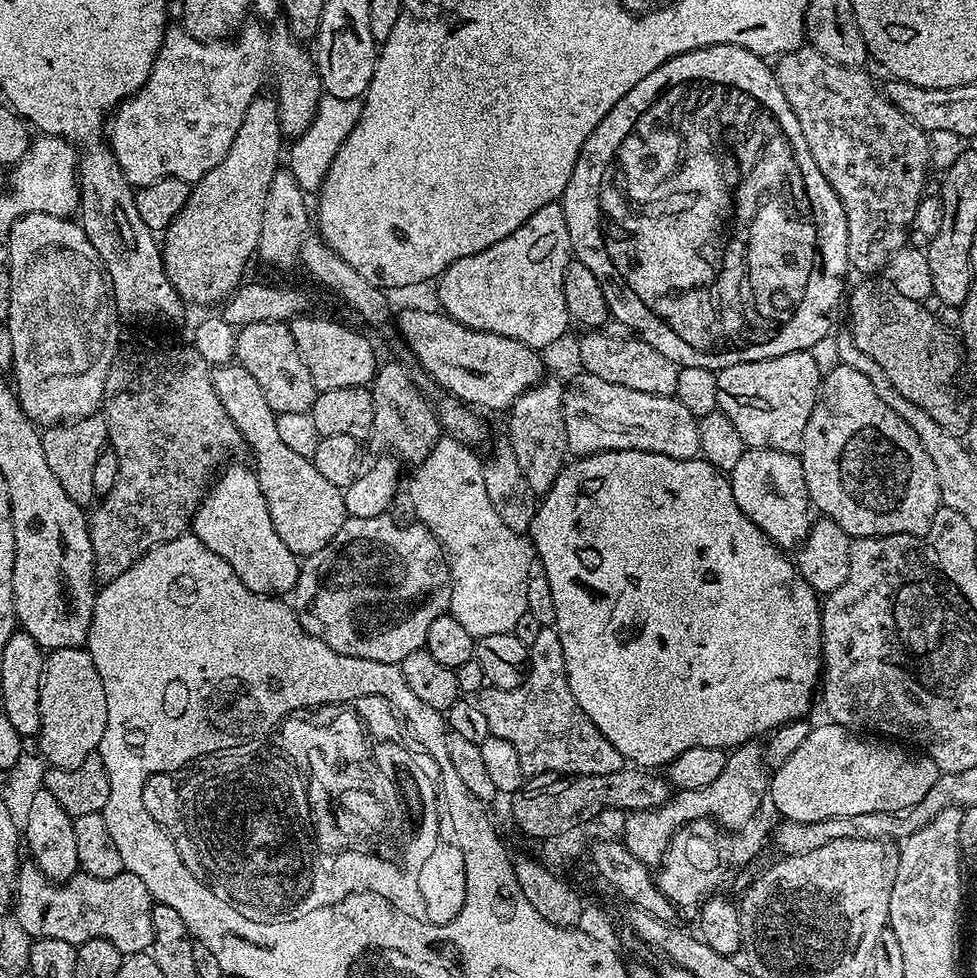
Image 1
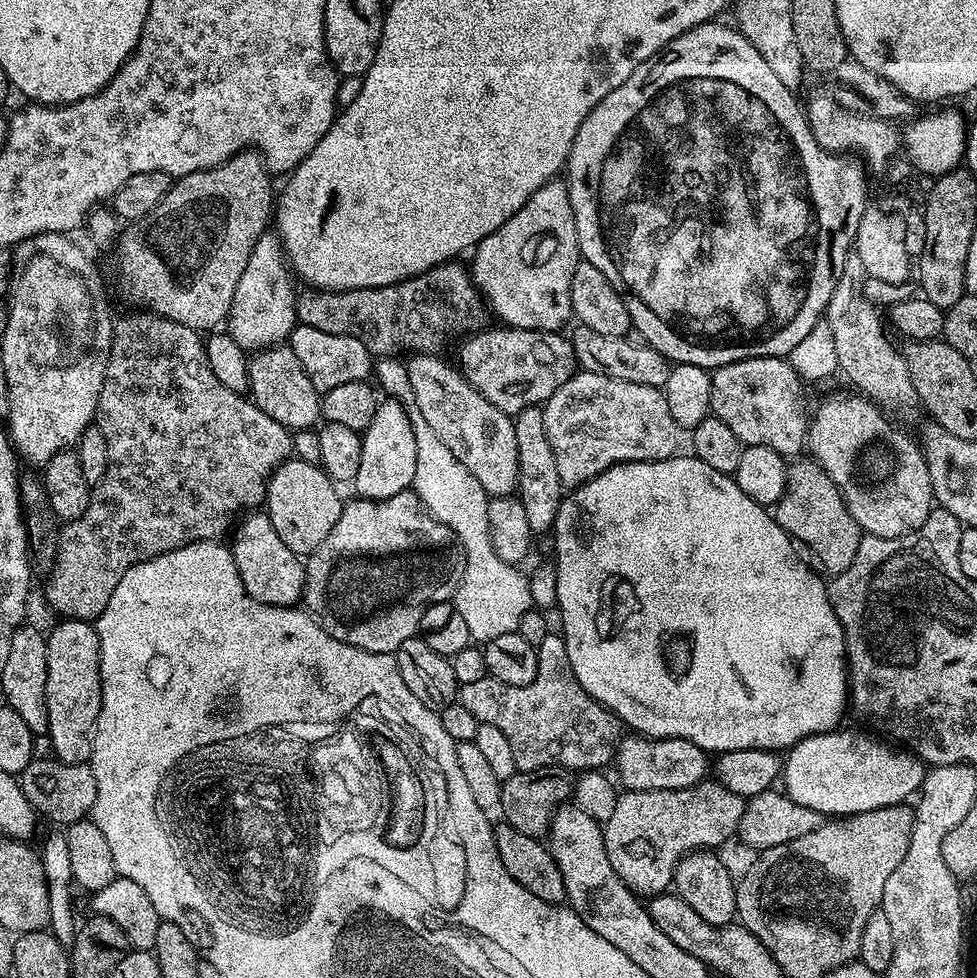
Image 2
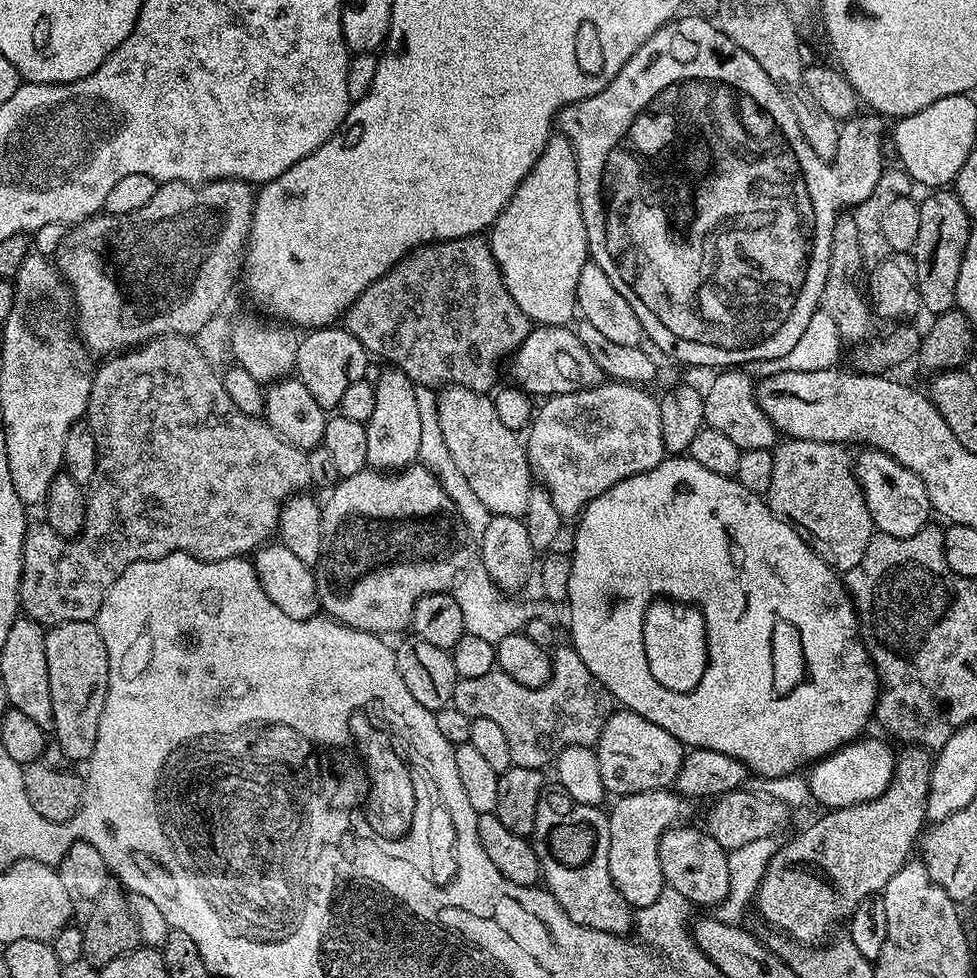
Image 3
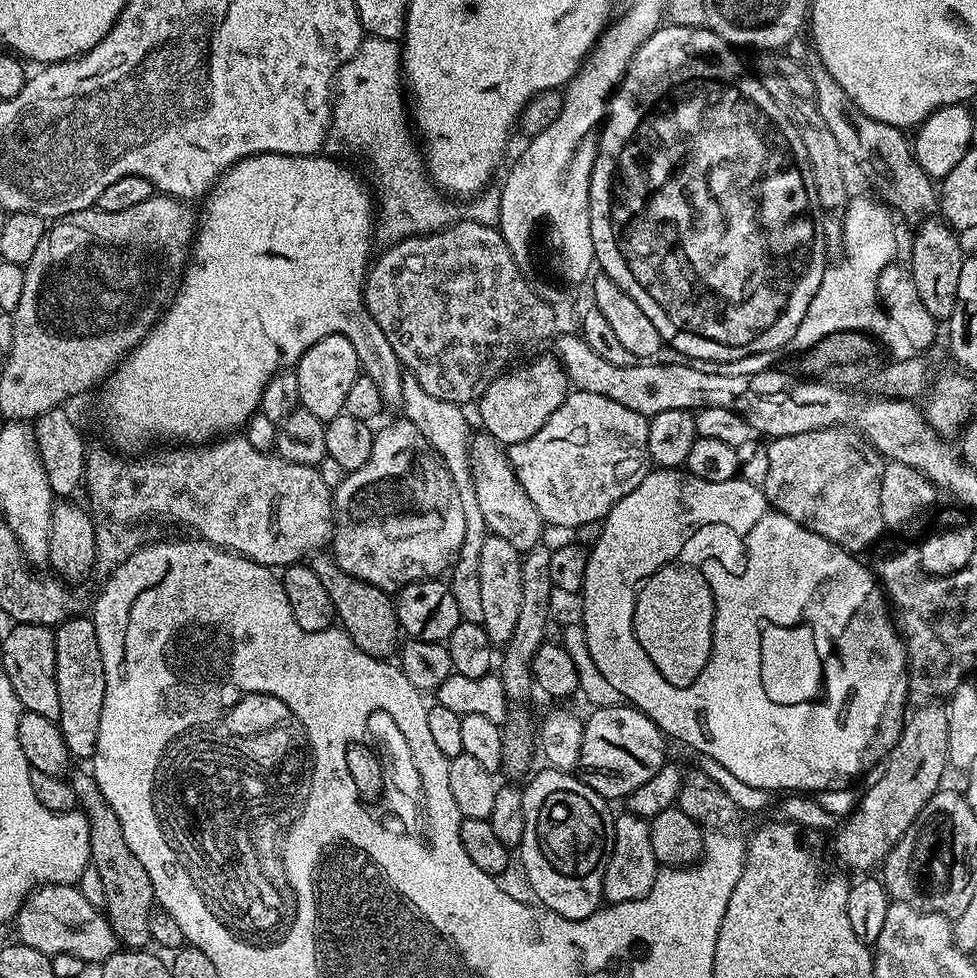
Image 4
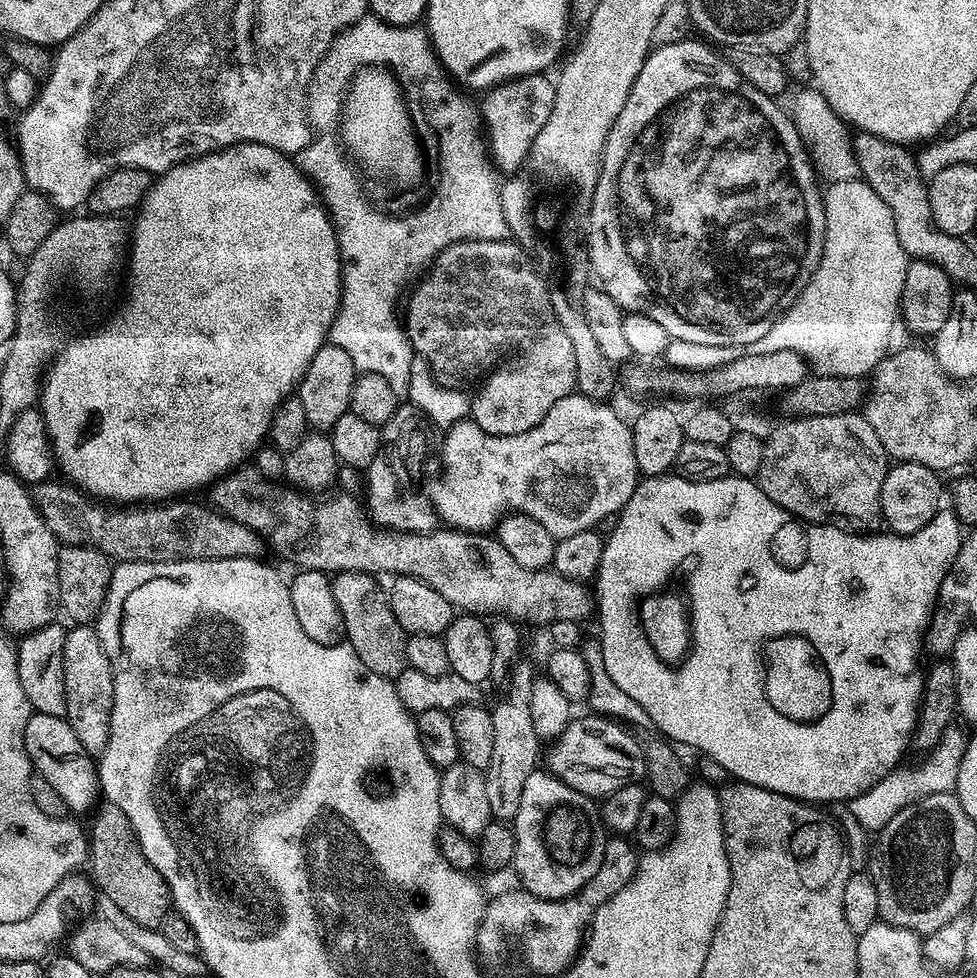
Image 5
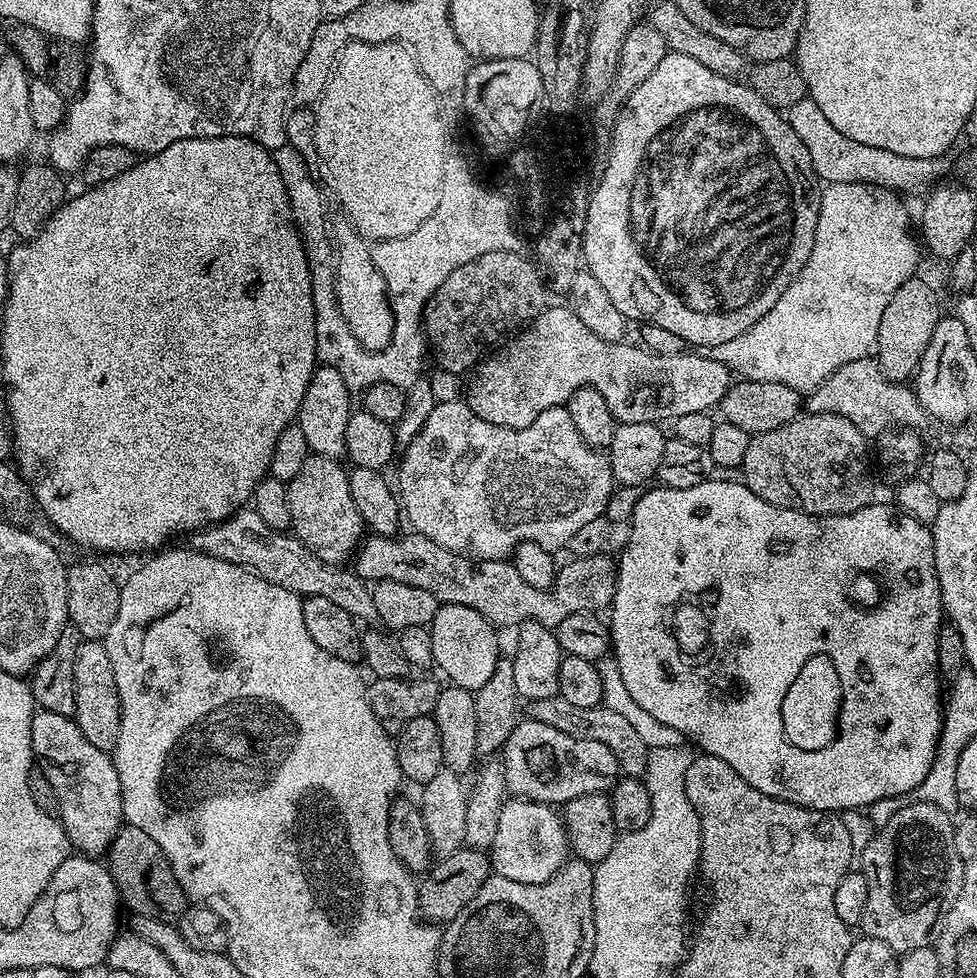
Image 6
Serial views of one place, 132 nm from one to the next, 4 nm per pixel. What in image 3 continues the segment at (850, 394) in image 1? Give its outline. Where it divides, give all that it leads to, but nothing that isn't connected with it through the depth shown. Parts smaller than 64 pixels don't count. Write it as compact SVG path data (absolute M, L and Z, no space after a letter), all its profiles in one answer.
M868 448L854 460L856 480L860 484L862 494L866 498L866 510L870 510L870 518L877 533L894 538L910 538L910 534L918 534L928 523L928 512L933 511L930 498L926 494L926 486L914 470L906 470L906 466L898 463L893 456L887 456L877 448Z

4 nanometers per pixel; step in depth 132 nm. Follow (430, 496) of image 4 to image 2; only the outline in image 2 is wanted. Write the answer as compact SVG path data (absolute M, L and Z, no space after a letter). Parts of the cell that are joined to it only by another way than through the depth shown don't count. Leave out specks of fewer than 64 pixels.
M411 489L384 500L352 500L345 503L330 534L305 559L302 602L330 638L370 653L395 653L402 642L419 633L414 622L423 608L408 606L426 600L436 606L455 595L464 572L464 553L453 532L424 510Z

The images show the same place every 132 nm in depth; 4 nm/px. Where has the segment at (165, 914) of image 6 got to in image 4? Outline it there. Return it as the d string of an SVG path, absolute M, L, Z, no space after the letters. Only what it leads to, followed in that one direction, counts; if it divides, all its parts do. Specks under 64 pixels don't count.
M73 771L70 776L70 783L76 795L77 805L82 809L84 817L88 819L88 851L91 867L98 870L98 878L102 878L102 890L104 891L103 913L108 917L117 941L128 950L144 950L149 947L152 935L150 934L150 918L154 911L154 897L150 886L150 876L146 870L142 870L142 864L134 854L130 854L130 848L126 846L126 840L122 834L122 826L118 822L118 816L106 802L98 782L92 777L91 771Z

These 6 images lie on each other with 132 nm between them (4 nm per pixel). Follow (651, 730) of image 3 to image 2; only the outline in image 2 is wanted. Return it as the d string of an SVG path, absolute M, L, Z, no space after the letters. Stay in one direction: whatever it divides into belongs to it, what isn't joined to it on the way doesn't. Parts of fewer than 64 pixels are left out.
M628 734L616 750L615 767L620 767L619 783L633 792L689 788L700 783L710 772L710 756L694 742L682 738L653 740L639 734Z

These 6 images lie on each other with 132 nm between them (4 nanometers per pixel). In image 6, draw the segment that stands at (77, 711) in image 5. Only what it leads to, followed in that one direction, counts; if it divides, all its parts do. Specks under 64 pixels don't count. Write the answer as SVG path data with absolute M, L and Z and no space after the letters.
M84 640L78 646L78 658L74 658L74 710L75 721L90 746L98 746L98 750L109 754L116 751L118 734L122 730L122 714L118 698L118 682L114 682L114 666L110 666L110 654L106 654L106 646L99 640Z

